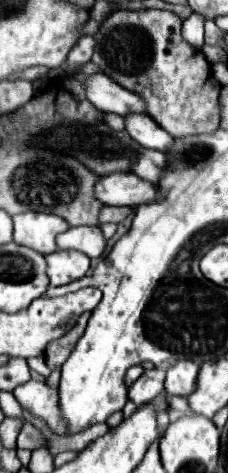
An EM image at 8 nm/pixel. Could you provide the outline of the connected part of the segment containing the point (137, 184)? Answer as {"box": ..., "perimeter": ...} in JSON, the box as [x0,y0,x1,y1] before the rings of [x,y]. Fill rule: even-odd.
{"box":[94,172,158,206],"perimeter":[[[116,172],[98,180],[94,196],[108,206],[140,206],[158,198],[158,186],[138,178],[134,172]]]}

